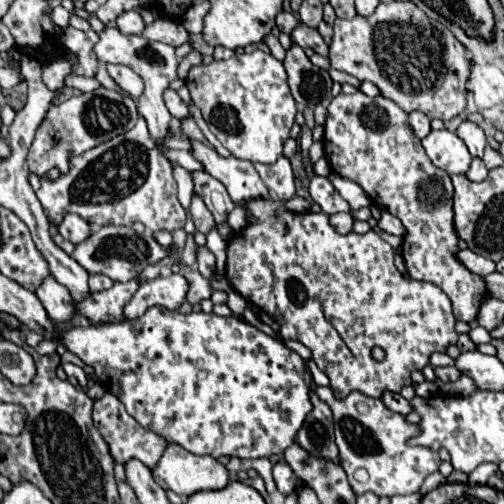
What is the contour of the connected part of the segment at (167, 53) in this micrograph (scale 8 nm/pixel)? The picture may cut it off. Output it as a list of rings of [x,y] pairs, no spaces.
[[[107,27],[101,35],[99,35],[99,43],[95,45],[95,53],[99,57],[99,61],[103,63],[121,63],[131,67],[145,83],[145,111],[139,111],[147,125],[149,125],[149,133],[151,137],[157,141],[157,145],[161,145],[163,149],[169,149],[165,145],[165,139],[169,137],[169,129],[173,125],[173,117],[167,111],[165,103],[163,103],[163,91],[171,85],[171,81],[177,79],[177,59],[175,59],[175,49],[171,45],[165,43],[157,43],[157,41],[149,41],[141,35],[125,35],[115,29],[115,27]]]

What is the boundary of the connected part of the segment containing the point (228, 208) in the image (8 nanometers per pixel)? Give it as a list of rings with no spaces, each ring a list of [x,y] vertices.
[[[205,171],[193,173],[193,181],[195,181],[195,193],[205,199],[205,205],[213,213],[215,223],[217,225],[227,223],[227,215],[233,211],[235,203],[231,201],[225,185],[221,185],[221,181],[217,181]]]

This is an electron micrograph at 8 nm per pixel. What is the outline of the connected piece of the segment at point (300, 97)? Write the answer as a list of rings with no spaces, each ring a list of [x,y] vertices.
[[[291,45],[283,59],[285,71],[289,75],[287,83],[291,95],[299,107],[315,107],[323,97],[331,95],[331,77],[325,69],[315,67],[299,45]]]

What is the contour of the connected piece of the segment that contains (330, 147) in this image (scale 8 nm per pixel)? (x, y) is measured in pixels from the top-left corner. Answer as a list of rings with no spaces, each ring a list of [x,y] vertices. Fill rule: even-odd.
[[[357,91],[353,95],[339,93],[329,105],[323,145],[325,145],[325,157],[329,159],[331,169],[335,173],[359,183],[377,205],[383,205],[391,215],[399,217],[401,223],[405,225],[407,233],[405,233],[405,243],[403,243],[403,259],[405,259],[407,273],[411,275],[411,279],[429,281],[441,287],[443,293],[451,299],[453,315],[461,321],[473,323],[479,315],[481,301],[487,297],[487,287],[479,275],[471,273],[455,257],[459,249],[457,247],[459,237],[457,233],[453,233],[453,185],[451,185],[449,175],[443,169],[437,169],[429,161],[421,141],[415,137],[407,121],[407,113],[397,103],[385,97],[373,99],[373,97],[367,97],[363,91]]]

